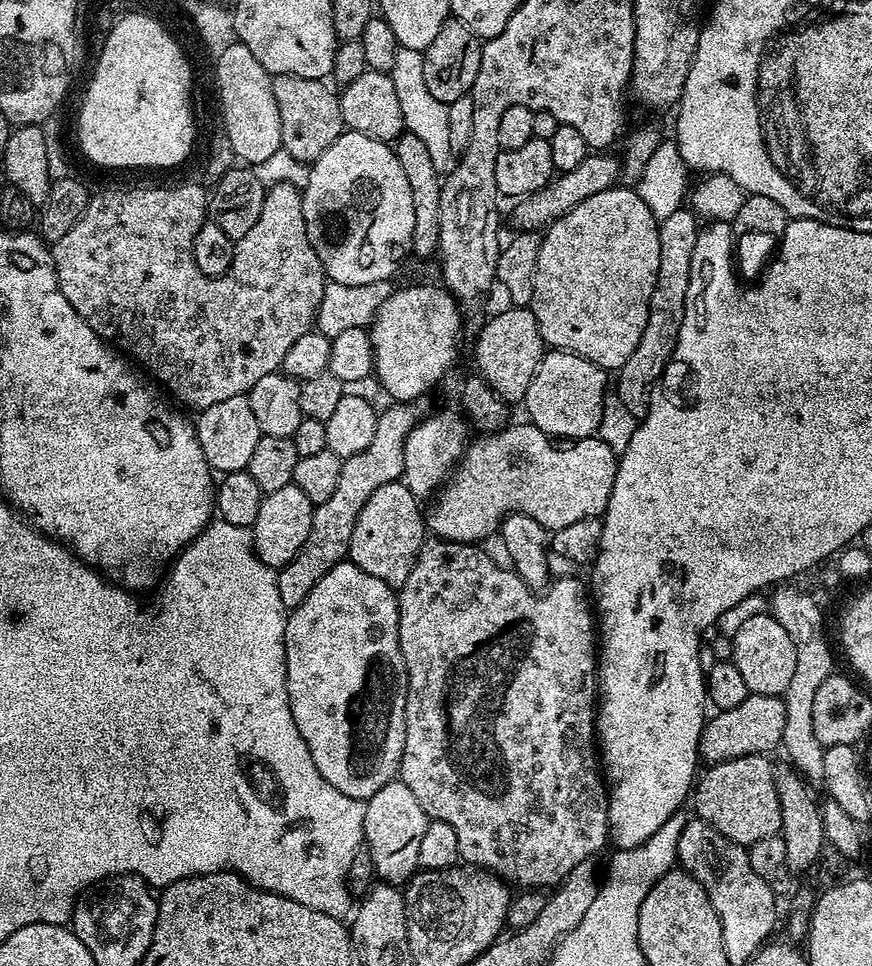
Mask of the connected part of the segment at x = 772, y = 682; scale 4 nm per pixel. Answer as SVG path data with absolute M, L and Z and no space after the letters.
M767 611L749 618L732 637L732 664L738 666L746 681L749 693L753 696L779 696L790 686L790 677L798 662L794 650L794 638L786 634L782 622L778 622Z

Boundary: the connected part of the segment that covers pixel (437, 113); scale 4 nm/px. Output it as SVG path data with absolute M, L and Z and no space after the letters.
M400 47L394 54L394 66L390 75L394 82L394 91L398 94L398 103L402 105L405 129L410 134L415 134L426 146L426 151L430 154L430 162L434 162L437 170L447 169L454 160L454 153L450 146L450 114L448 105L438 102L438 98L434 98L434 94L430 94L426 86L424 53Z

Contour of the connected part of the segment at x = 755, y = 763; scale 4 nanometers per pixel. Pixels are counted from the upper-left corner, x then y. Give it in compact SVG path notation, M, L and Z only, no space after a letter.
M767 755L743 756L713 764L708 773L695 781L690 804L696 807L695 815L705 820L735 844L750 845L762 838L775 836L782 826L782 806L774 784L776 769Z

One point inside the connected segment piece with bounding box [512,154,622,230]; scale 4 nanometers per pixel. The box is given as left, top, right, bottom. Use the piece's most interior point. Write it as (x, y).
(597, 172)

